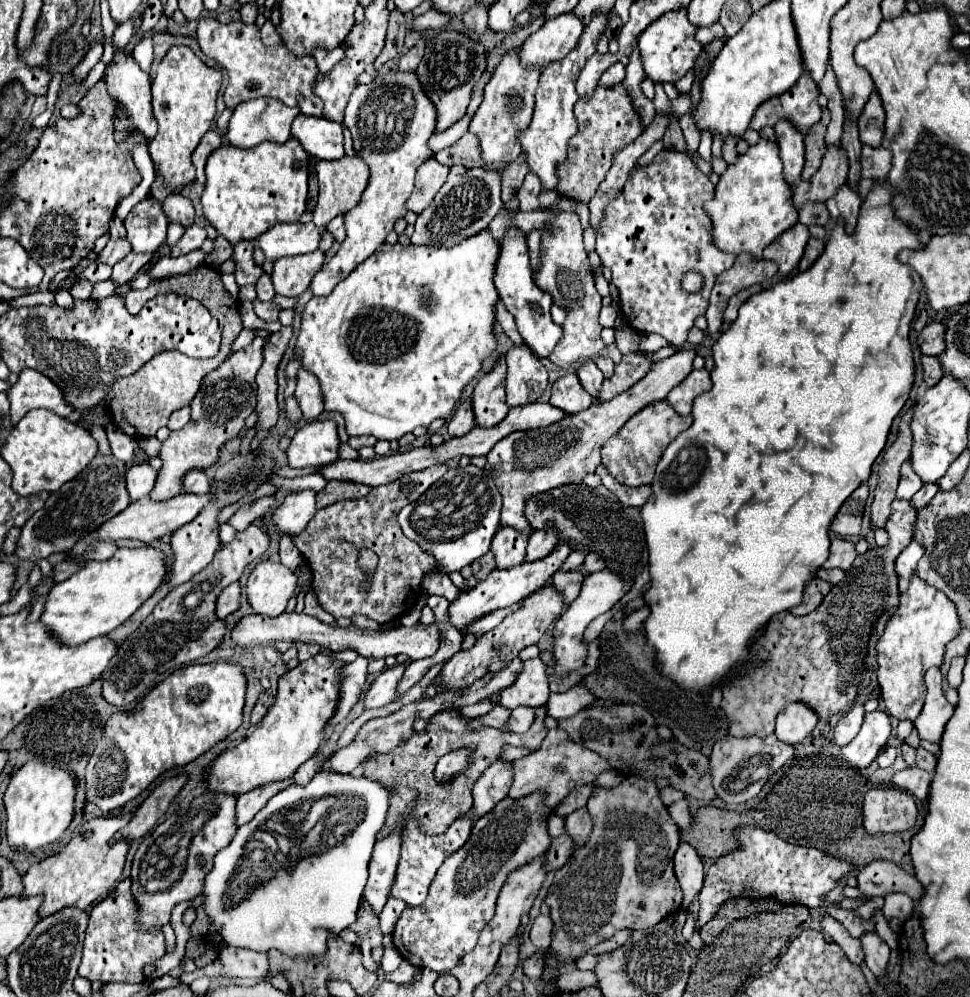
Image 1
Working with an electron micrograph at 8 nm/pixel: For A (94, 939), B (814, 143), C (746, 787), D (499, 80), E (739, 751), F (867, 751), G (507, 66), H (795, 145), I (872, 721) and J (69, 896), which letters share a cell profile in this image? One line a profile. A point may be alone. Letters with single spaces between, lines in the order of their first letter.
A
B
C E
D G
F I
H
J

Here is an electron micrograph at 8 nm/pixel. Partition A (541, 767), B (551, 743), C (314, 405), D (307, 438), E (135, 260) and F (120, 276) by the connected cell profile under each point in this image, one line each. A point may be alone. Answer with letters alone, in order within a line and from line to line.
A B
C
D
E F

